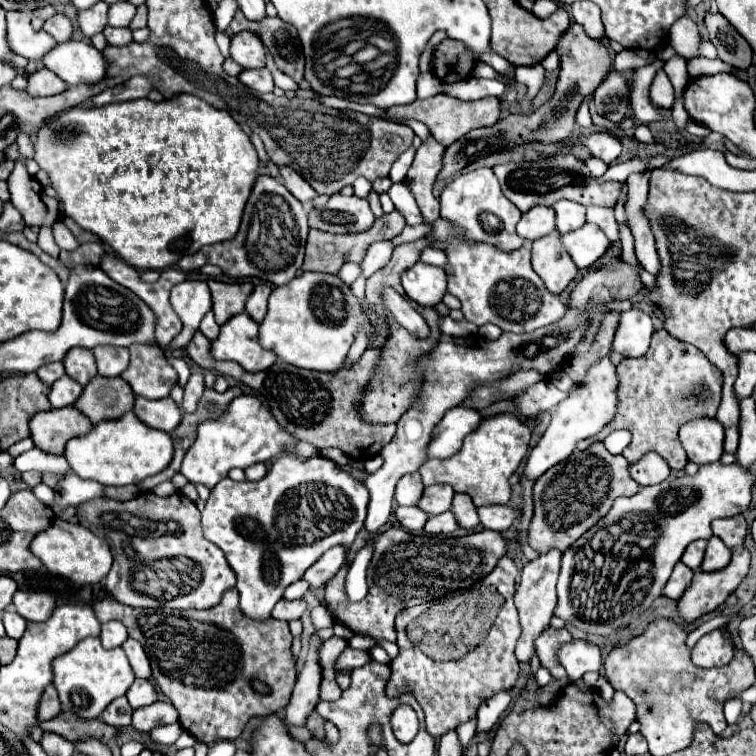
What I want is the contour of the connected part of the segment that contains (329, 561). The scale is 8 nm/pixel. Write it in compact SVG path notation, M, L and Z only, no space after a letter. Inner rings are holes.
M341 545L329 549L329 551L325 553L325 557L321 557L315 565L311 565L311 567L305 571L303 581L307 581L313 591L325 587L325 583L331 581L331 579L337 575L337 571L341 569L341 565L343 565L343 561L345 561L345 551L347 551L347 547L341 547Z

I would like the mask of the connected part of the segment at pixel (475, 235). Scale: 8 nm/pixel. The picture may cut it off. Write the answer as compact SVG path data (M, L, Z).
M489 167L475 169L471 173L453 179L439 199L441 199L441 217L459 225L469 239L487 241L505 251L513 251L525 245L525 241L515 233L515 225L521 219L521 211L509 199L503 197L499 181Z

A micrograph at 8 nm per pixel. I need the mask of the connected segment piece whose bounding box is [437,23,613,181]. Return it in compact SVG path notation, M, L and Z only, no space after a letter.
M573 23L569 27L569 31L563 35L563 39L559 41L555 51L561 55L561 73L559 73L553 97L529 115L509 113L505 119L499 119L495 125L473 129L465 137L457 139L443 153L443 167L441 167L441 173L437 175L437 181L445 181L445 179L453 177L453 173L461 171L469 163L473 163L477 159L483 159L491 153L507 151L507 149L513 149L517 145L527 145L527 143L555 145L555 143L565 141L573 133L579 105L589 95L593 95L597 85L601 85L601 81L605 79L605 75L613 67L613 63L611 63L613 59L611 59L611 53L607 49L607 45L601 43L601 41L589 39L585 29L581 29L581 25L577 25L577 23Z

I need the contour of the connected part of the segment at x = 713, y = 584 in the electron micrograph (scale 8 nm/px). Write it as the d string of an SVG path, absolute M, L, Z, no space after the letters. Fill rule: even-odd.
M743 547L741 551L733 551L733 557L725 569L711 573L695 573L691 585L679 599L679 613L683 621L691 623L697 617L717 609L747 575L749 561L751 553Z

